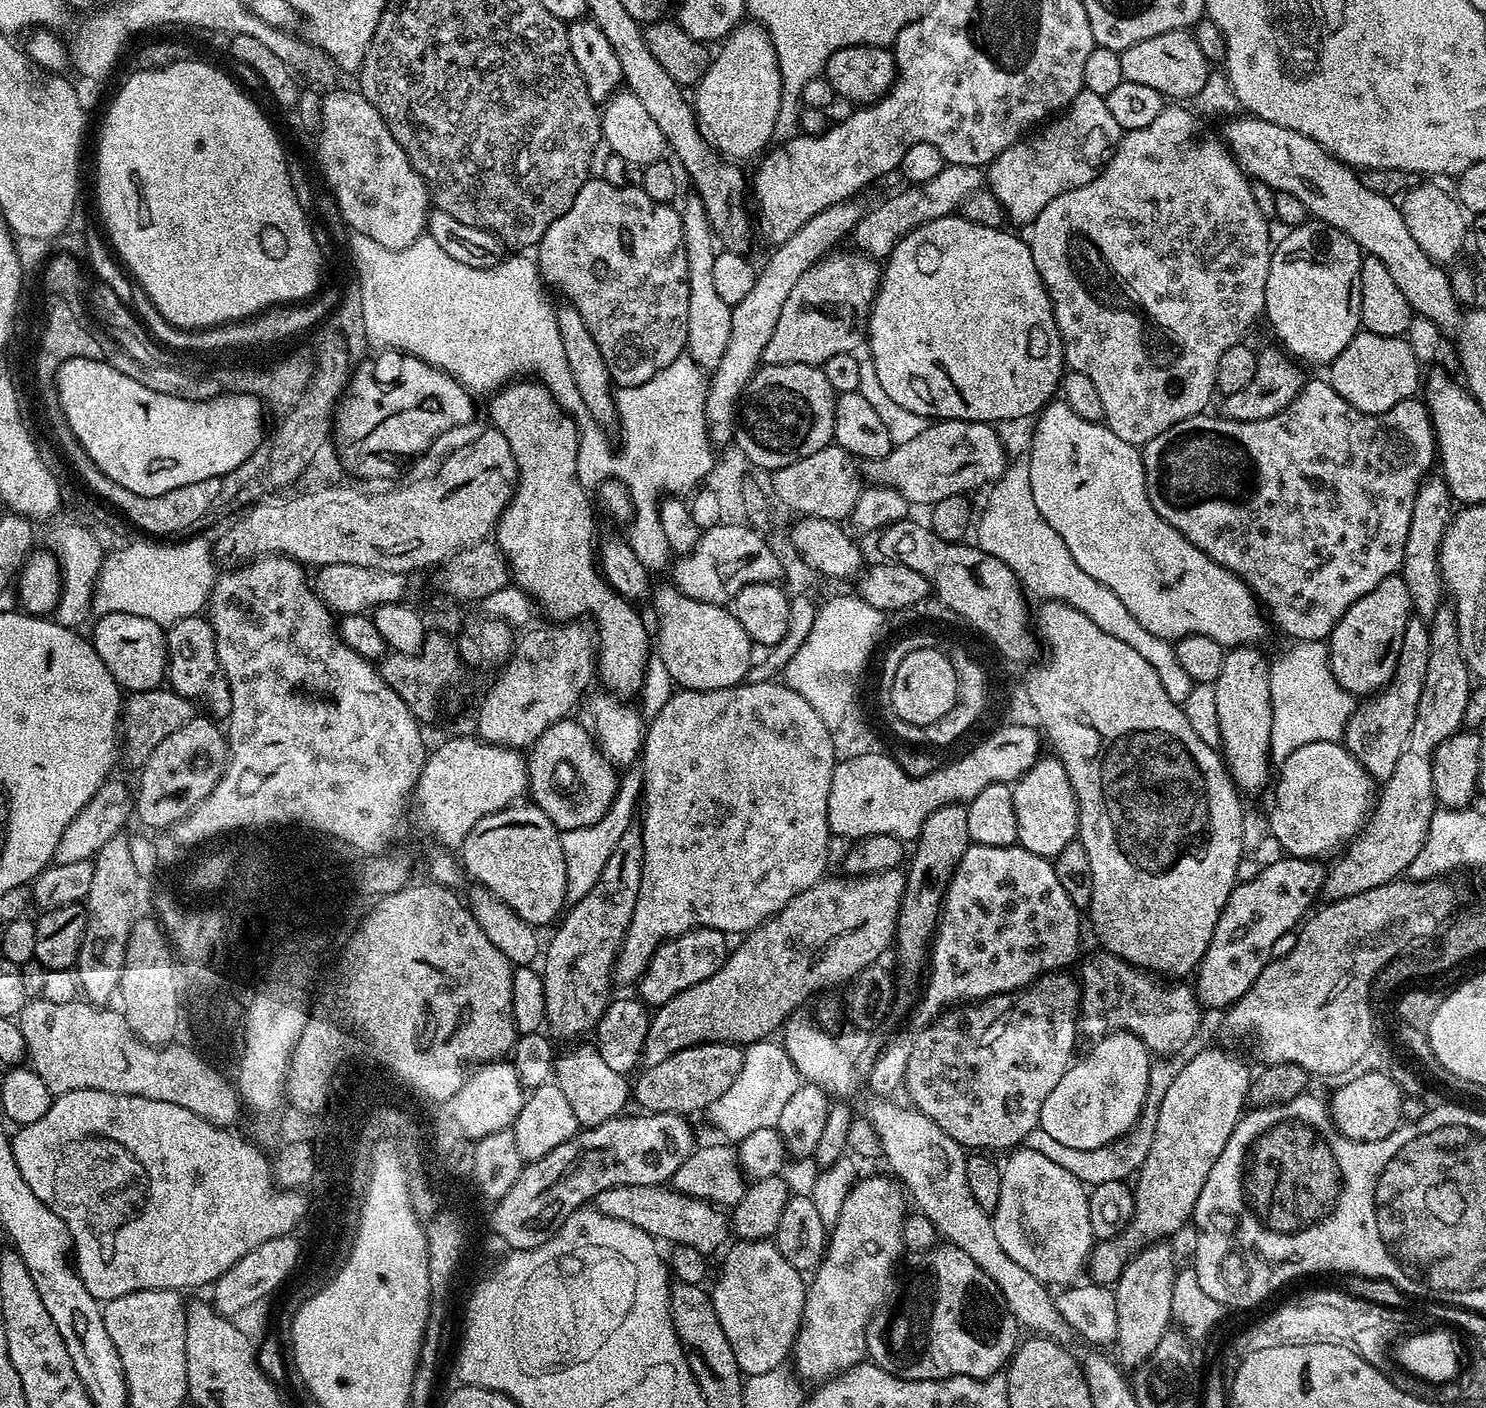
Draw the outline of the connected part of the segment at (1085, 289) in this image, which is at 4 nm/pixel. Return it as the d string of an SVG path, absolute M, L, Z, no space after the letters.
M1165 106L1162 114L1158 114L1158 118L1154 118L1154 122L1150 122L1150 126L1142 126L1142 130L1124 132L1120 137L1120 143L1112 151L1110 162L1097 174L1094 182L1086 182L1086 186L1078 186L1078 190L1066 190L1066 194L1058 194L1058 198L1054 198L1054 202L1050 202L1050 206L1046 206L1046 210L1042 210L1042 214L1038 214L1038 218L1032 221L1030 225L1032 233L1027 233L1026 236L1028 249L1034 254L1034 266L1038 266L1038 274L1046 286L1048 297L1052 303L1056 325L1064 343L1065 365L1073 372L1086 374L1086 378L1090 378L1094 382L1094 387L1098 389L1098 395L1102 397L1102 410L1104 411L1104 420L1108 427L1111 428L1114 434L1118 434L1118 438L1122 438L1122 442L1130 442L1137 446L1148 444L1154 438L1158 438L1158 434L1162 434L1162 430L1170 430L1170 426L1174 426L1191 416L1201 415L1207 409L1204 407L1211 402L1212 396L1214 397L1216 392L1216 371L1218 370L1218 361L1222 358L1222 354L1226 354L1226 350L1230 350L1230 346L1241 343L1245 339L1244 335L1247 334L1248 327L1256 319L1261 319L1264 316L1266 274L1270 274L1270 258L1272 257L1274 247L1274 236L1272 240L1272 232L1268 229L1268 220L1264 217L1264 212L1260 209L1260 204L1256 201L1255 194L1252 193L1253 181L1249 179L1244 169L1240 167L1240 163L1232 156L1232 151L1228 149L1227 144L1224 143L1219 135L1200 136L1200 124L1195 120L1197 117L1191 111L1189 112L1184 109L1184 106Z

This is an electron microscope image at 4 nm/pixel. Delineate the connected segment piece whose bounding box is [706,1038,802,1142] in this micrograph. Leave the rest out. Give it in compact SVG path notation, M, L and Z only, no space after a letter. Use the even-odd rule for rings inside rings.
M769 1038L759 1040L757 1044L747 1045L744 1048L744 1061L734 1082L730 1082L730 1087L726 1092L706 1109L706 1117L708 1116L709 1122L724 1135L721 1137L732 1142L739 1142L746 1138L746 1134L754 1134L754 1130L775 1128L778 1118L782 1115L782 1110L786 1107L786 1102L794 1094L794 1090L800 1088L802 1081L796 1072L794 1062L788 1057L788 1051L784 1049L783 1043L776 1041L775 1044L774 1041L775 1039Z

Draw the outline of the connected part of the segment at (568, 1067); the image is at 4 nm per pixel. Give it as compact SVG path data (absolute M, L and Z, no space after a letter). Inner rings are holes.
M591 1043L583 1044L576 1046L581 1048L573 1052L561 1051L555 1057L554 1083L566 1096L578 1124L584 1128L593 1128L596 1124L614 1119L627 1109L624 1107L628 1100L630 1104L630 1080L627 1075L610 1070L610 1066L602 1062L602 1054Z

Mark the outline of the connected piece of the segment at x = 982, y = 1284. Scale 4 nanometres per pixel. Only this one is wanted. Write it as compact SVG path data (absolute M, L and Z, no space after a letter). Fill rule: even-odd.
M935 1246L911 1257L913 1260L909 1262L904 1281L900 1284L900 1301L893 1308L885 1307L877 1312L868 1324L866 1356L882 1370L907 1380L945 1380L951 1376L984 1380L987 1376L997 1375L1012 1359L1022 1328L1004 1305L1002 1294L998 1286L994 1286L990 1274L983 1272L966 1250L943 1247Z

